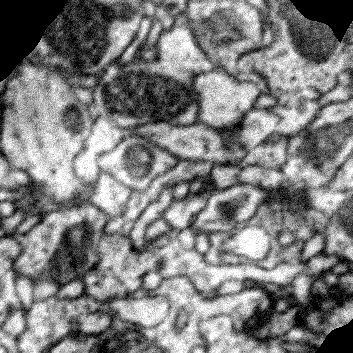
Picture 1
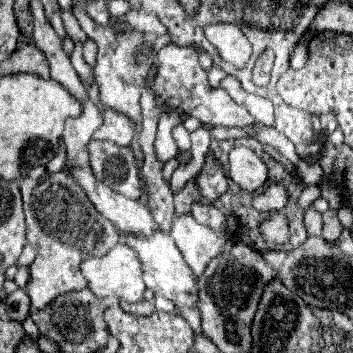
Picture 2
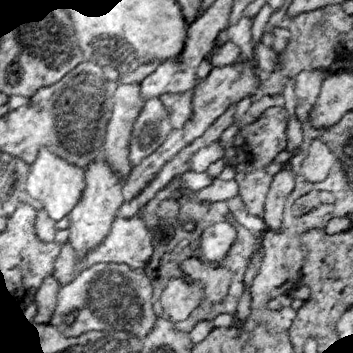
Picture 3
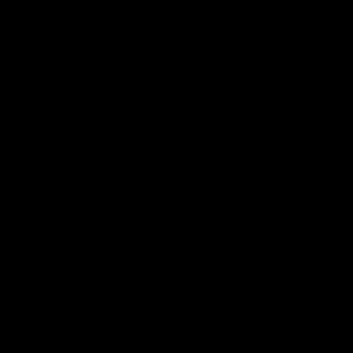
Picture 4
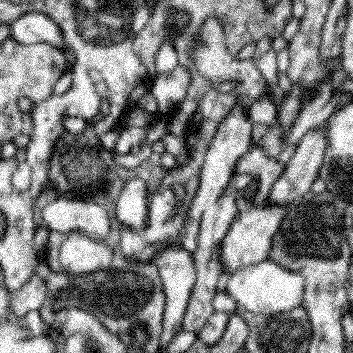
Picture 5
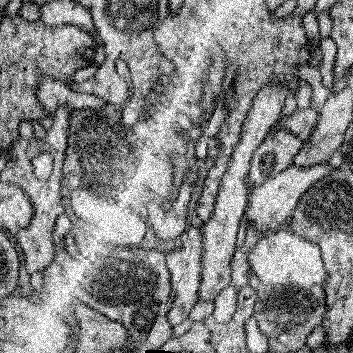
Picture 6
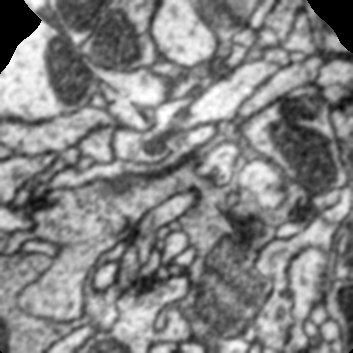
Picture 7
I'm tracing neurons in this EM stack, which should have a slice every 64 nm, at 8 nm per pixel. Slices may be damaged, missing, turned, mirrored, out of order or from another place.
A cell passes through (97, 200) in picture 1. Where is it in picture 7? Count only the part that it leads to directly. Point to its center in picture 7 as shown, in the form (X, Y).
(96, 144)

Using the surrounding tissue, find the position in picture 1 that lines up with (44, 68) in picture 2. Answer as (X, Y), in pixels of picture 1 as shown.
(15, 174)

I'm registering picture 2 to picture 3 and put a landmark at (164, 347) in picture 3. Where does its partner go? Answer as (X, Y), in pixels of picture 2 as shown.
(305, 269)

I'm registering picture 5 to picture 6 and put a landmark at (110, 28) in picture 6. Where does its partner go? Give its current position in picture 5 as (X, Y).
(86, 41)

